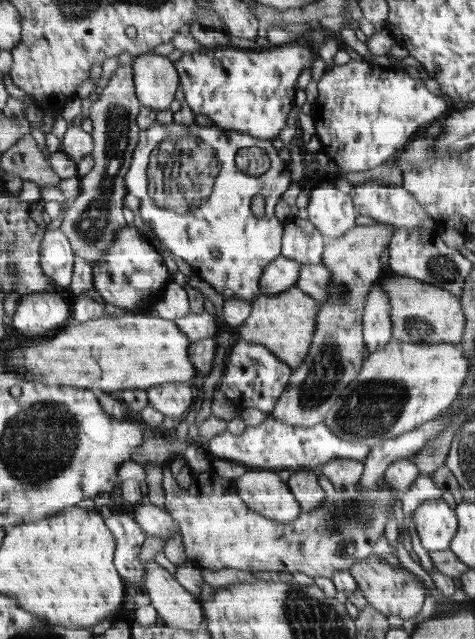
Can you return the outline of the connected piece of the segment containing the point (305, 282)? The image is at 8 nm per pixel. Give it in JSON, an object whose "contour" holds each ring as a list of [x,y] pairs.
{"contour":[[[321,262],[319,264],[307,264],[301,266],[301,276],[299,276],[299,280],[297,280],[297,286],[301,287],[303,291],[310,294],[311,297],[314,297],[319,303],[327,304],[329,300],[332,298],[331,293],[331,282],[333,282],[333,271],[325,265],[325,263]]]}

